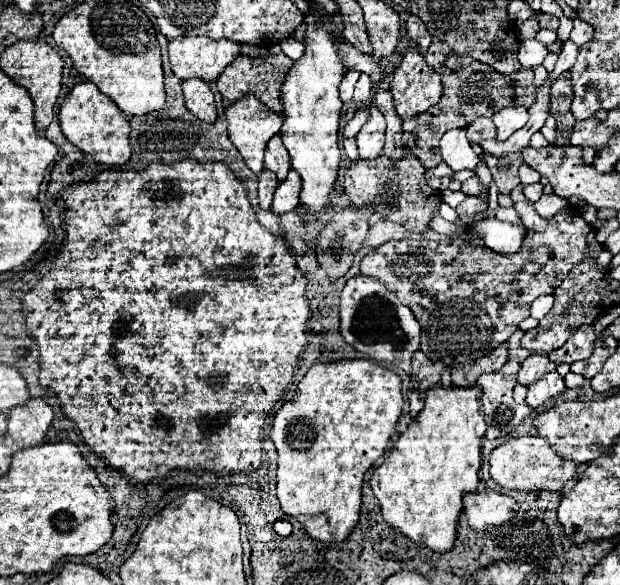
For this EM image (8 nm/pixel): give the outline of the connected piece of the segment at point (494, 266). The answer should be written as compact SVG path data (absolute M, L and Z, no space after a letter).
M522 185L514 187L510 193L514 201L514 209L518 211L528 235L524 245L514 255L498 255L488 247L474 245L468 239L446 239L446 241L386 241L378 249L370 251L362 263L360 273L382 281L390 291L398 295L398 299L412 309L416 321L422 329L420 349L430 361L444 361L444 365L454 367L460 363L476 361L488 355L496 345L508 341L508 337L518 329L520 321L530 315L530 305L534 299L542 295L550 295L564 281L570 269L590 257L598 257L602 245L596 241L596 231L590 223L584 221L578 209L564 207L554 217L544 219L534 211L532 201L528 201L522 193Z

